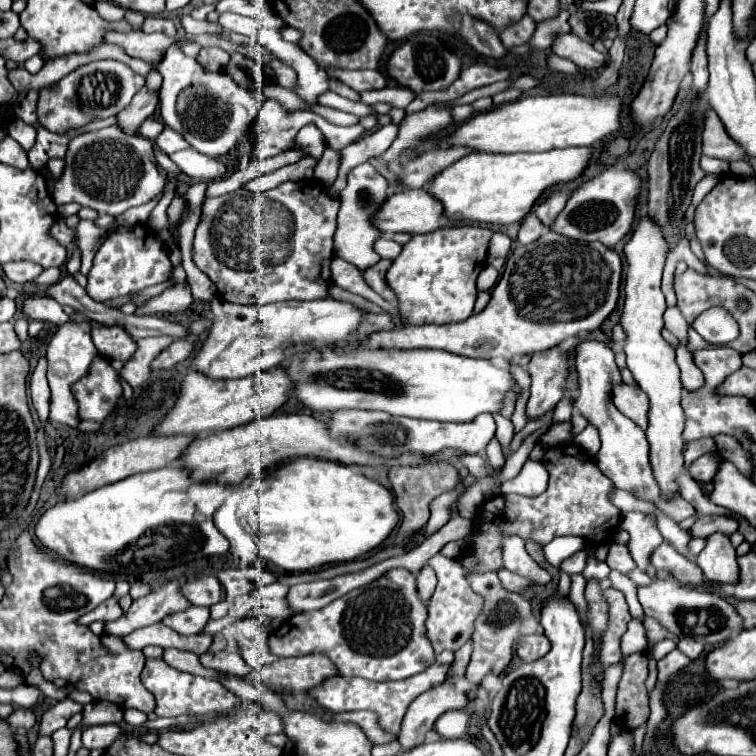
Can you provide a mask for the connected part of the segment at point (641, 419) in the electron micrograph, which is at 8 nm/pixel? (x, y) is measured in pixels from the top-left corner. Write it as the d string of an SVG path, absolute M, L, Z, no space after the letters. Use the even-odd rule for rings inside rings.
M618 385L614 387L614 405L626 415L630 417L638 427L646 429L648 427L648 397L644 395L644 391L640 387L632 387L632 385Z

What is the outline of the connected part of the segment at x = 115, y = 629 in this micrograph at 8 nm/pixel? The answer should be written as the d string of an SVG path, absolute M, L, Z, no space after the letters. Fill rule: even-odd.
M184 577L172 579L166 585L162 585L160 589L150 591L146 597L134 601L128 615L122 615L120 619L104 625L104 633L124 637L138 627L158 623L162 617L170 613L188 609L190 603L188 599L184 599L184 595L180 595L180 583L184 583Z

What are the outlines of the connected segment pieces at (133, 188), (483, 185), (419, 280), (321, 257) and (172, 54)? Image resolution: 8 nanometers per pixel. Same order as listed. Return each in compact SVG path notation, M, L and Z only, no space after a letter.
M120 127L86 131L72 137L64 163L60 179L54 181L54 203L78 203L80 207L90 207L112 217L156 197L166 181L166 171L158 165L156 147L150 139L142 135L124 135Z
M590 147L552 149L544 153L516 153L516 155L490 155L468 153L430 181L430 195L444 207L444 217L450 221L476 221L510 225L524 219L530 213L540 193L552 185L562 185L576 179L588 159Z
M460 225L460 227L442 227L438 231L432 231L432 233L424 233L424 235L414 235L400 251L400 255L392 261L392 267L388 269L388 275L386 275L386 281L388 285L392 287L392 291L396 293L398 297L398 307L400 307L400 313L404 317L406 323L458 323L460 319L468 319L468 315L472 315L472 309L474 309L474 301L476 301L476 277L478 273L486 267L486 253L488 253L488 241L492 237L492 231L488 227L480 227L480 225Z
M316 179L286 181L264 195L258 195L250 189L238 189L218 197L206 197L192 241L192 261L204 275L208 275L208 279L216 285L218 295L228 303L252 305L330 297L330 261L334 249L332 237L336 231L338 209L340 201L328 197L326 189L316 183Z
M178 43L168 47L164 59L158 63L158 71L164 77L160 91L160 115L164 123L178 131L192 149L208 157L220 157L234 149L264 103L264 95L240 89L224 71L212 73L202 69L196 59L180 51Z

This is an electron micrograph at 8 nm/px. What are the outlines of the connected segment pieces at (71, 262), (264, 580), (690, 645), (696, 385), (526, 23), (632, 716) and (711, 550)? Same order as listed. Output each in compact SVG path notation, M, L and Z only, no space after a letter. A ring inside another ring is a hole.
M76 247L76 249L72 249L72 253L70 253L68 259L66 259L66 269L68 269L70 275L78 273L78 269L80 269L80 261L82 261L82 251Z
M254 565L244 567L244 569L222 569L218 573L218 579L224 585L228 599L234 599L238 595L258 589L260 585L270 585L276 581L276 577L270 571L264 571Z
M678 639L678 649L686 653L690 659L696 659L704 651L704 643L694 641L694 639Z
M678 345L676 347L676 361L678 361L678 367L682 371L682 383L688 391L698 391L704 387L704 375L702 371L694 365L692 361L692 355L688 355L686 347L684 345Z
M524 15L524 19L520 19L516 25L504 29L500 33L500 39L506 49L514 49L518 45L528 43L528 39L532 39L532 31L536 31L536 23L528 15Z
M634 653L624 659L624 673L618 683L616 695L616 717L628 727L636 729L648 715L648 693L644 687L648 675L648 663L644 653Z
M714 533L706 539L706 547L696 557L696 563L704 571L708 581L716 583L736 583L738 581L738 563L736 551L730 545L728 535Z

